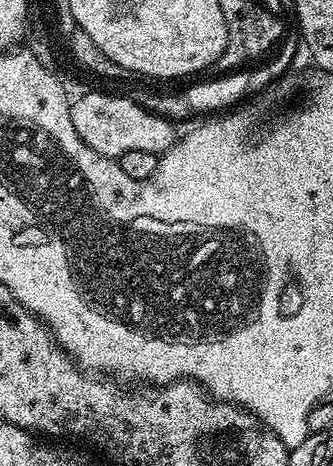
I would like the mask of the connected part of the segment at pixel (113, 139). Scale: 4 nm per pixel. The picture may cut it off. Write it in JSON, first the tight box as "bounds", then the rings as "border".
{"bounds":[71,98,178,160],"border":[[[114,98],[74,103],[71,105],[71,118],[74,130],[78,132],[81,140],[96,154],[113,160],[119,160],[126,152],[150,152],[160,156],[171,148],[178,138],[178,132],[172,127],[175,125],[169,119],[162,116],[151,118],[144,114],[143,110],[137,109],[137,106],[129,105],[129,102],[116,101]]]}

